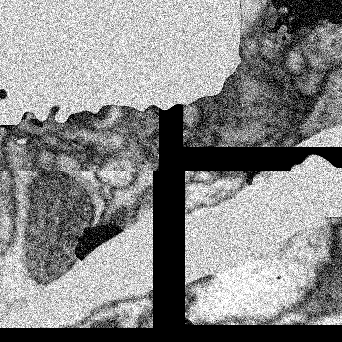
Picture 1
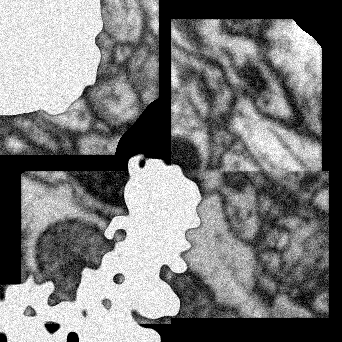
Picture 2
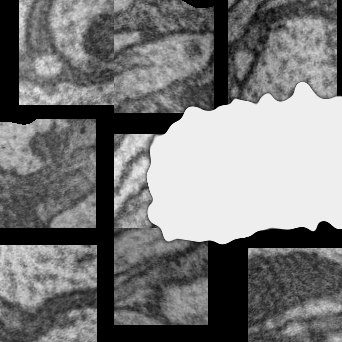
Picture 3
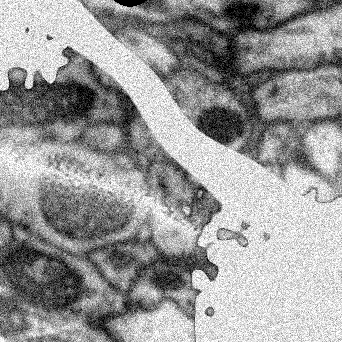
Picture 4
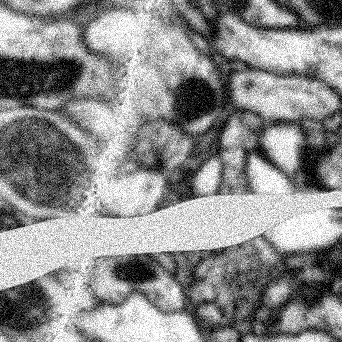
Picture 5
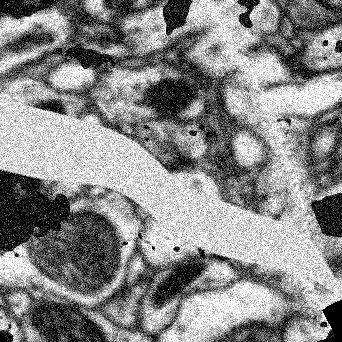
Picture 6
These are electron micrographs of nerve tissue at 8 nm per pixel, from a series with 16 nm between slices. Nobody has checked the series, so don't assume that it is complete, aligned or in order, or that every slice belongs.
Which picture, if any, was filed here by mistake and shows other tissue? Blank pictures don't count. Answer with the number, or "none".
3

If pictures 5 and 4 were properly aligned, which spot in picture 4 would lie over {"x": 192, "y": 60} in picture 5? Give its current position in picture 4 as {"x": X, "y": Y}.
{"x": 209, "y": 95}

